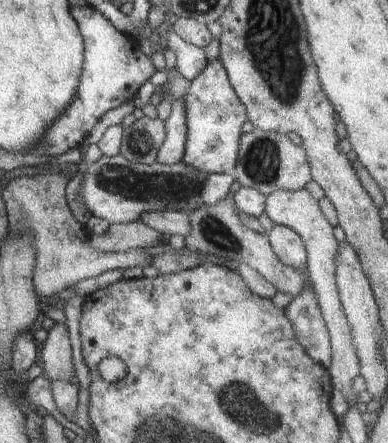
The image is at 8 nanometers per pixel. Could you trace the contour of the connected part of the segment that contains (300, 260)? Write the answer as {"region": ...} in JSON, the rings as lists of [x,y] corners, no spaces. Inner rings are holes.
{"region":[[[274,225],[266,232],[268,242],[272,245],[278,260],[296,270],[306,269],[307,250],[305,242],[292,230],[284,225]]]}

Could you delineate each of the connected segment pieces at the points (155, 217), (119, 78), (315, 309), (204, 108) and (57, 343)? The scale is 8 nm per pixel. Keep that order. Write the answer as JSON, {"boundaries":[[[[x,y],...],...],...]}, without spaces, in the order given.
{"boundaries":[[[[176,210],[142,212],[138,222],[142,222],[144,226],[148,226],[148,228],[152,228],[156,232],[161,232],[161,234],[188,236],[188,232],[192,230],[188,214]]],[[[70,5],[72,18],[78,24],[84,43],[84,64],[76,96],[52,126],[46,126],[44,136],[36,142],[29,153],[38,156],[58,156],[79,147],[88,133],[106,112],[133,100],[140,86],[157,71],[152,60],[142,52],[138,40],[118,31],[100,11],[89,5]]],[[[304,288],[285,308],[286,316],[296,332],[298,344],[312,360],[328,369],[331,365],[332,351],[329,332],[313,288]]],[[[220,59],[207,63],[206,68],[191,81],[185,94],[186,148],[182,164],[208,174],[232,174],[238,160],[242,126],[248,122],[247,110],[235,94]]],[[[54,322],[48,331],[43,344],[42,357],[39,364],[43,367],[44,375],[51,381],[69,383],[74,376],[74,360],[72,359],[72,346],[66,324]]]]}

